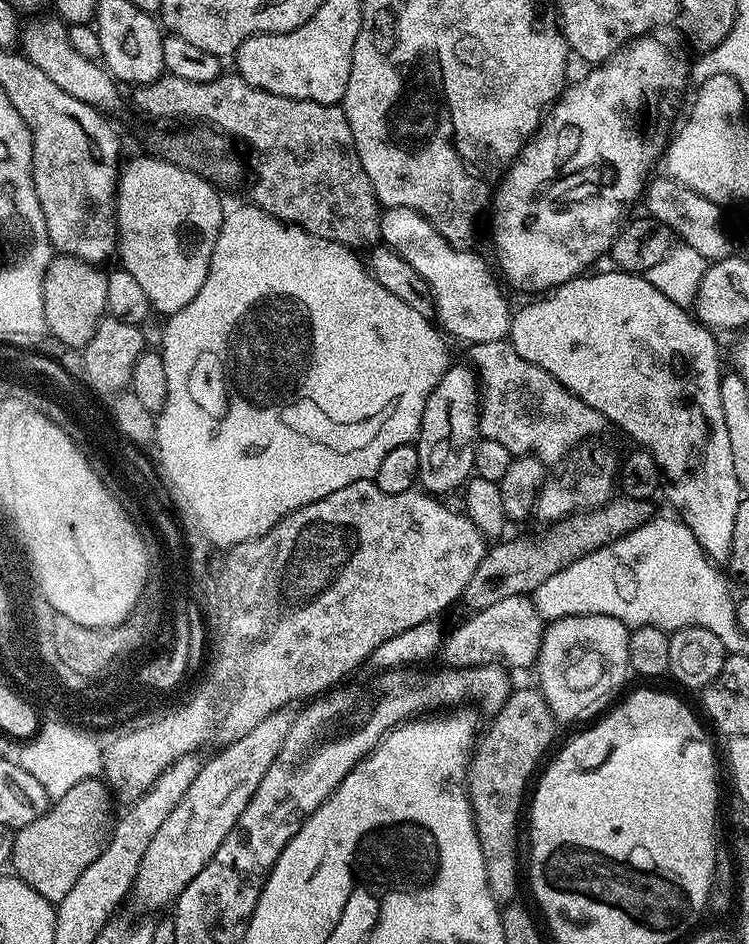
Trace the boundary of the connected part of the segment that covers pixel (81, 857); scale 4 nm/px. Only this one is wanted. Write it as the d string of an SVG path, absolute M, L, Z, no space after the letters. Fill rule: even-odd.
M92 777L78 782L73 789L57 797L48 811L34 822L15 831L15 844L10 861L12 867L14 866L13 871L48 901L53 904L61 902L70 892L80 874L105 850L116 821L116 812L114 814L112 804L114 805L113 795L101 779Z

